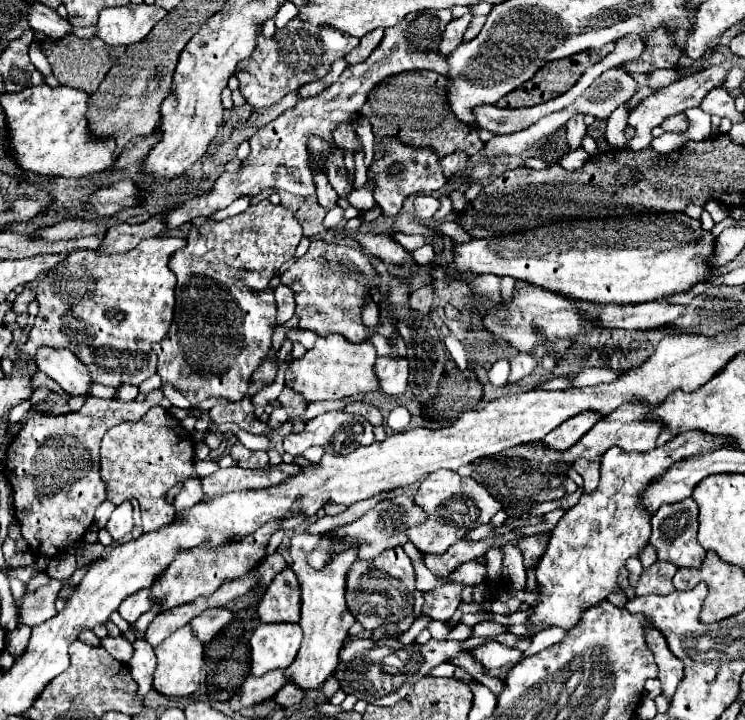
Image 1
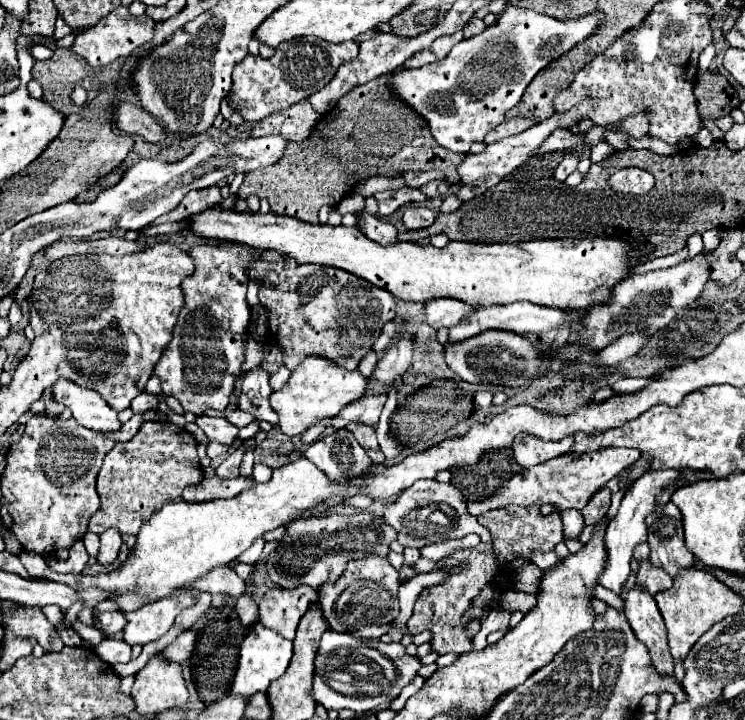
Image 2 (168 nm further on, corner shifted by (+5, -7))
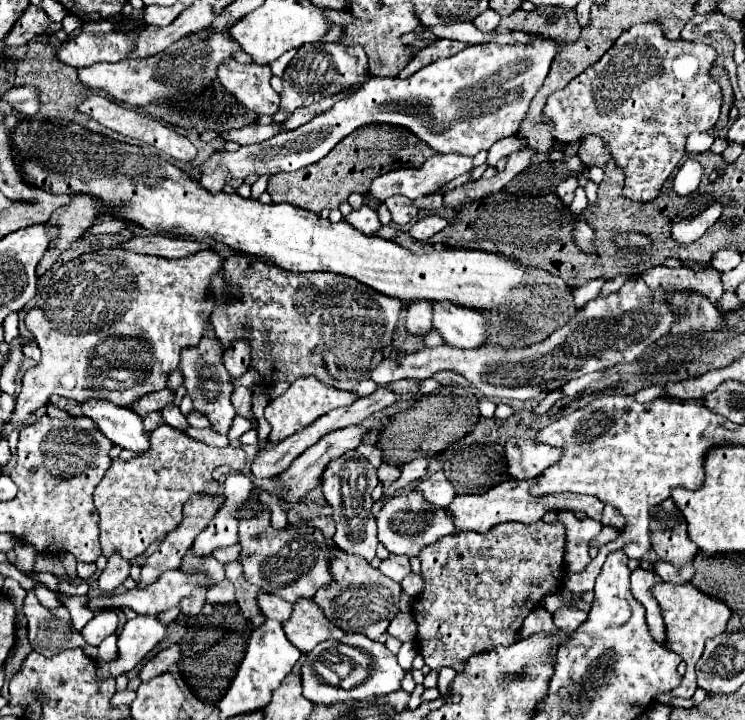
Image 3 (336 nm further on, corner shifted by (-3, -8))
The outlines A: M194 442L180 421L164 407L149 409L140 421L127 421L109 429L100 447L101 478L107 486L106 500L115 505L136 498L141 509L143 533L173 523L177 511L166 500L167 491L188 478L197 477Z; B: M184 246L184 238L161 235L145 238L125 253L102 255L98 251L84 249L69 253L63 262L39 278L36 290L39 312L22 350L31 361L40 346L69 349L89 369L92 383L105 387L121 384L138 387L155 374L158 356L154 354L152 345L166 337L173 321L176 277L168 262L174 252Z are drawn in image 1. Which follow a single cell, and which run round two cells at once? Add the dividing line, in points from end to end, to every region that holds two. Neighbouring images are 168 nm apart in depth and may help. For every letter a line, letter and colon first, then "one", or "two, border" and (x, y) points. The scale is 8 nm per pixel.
A: one
B: one

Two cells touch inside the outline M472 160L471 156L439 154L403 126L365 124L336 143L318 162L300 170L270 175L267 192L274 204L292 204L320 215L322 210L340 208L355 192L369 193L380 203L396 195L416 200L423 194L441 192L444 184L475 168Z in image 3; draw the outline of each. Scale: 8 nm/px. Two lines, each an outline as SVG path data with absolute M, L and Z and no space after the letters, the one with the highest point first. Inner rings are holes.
M386 123L365 124L359 126L348 137L336 143L336 146L318 162L300 168L300 170L270 175L267 192L272 197L271 200L274 204L292 204L292 206L320 215L322 210L340 208L340 204L348 202L348 196L355 192L363 195L369 193L370 184L382 174L400 168L421 168L424 162L428 161L428 158L436 156L436 154L436 150L403 126Z
M437 153L436 156L428 158L428 161L424 162L421 168L400 168L399 170L386 172L386 174L382 174L379 178L375 178L369 186L369 194L380 200L381 203L385 202L387 198L396 195L416 200L416 198L423 196L423 194L441 192L440 188L444 184L451 182L453 178L470 173L475 168L472 165L472 160L471 156Z

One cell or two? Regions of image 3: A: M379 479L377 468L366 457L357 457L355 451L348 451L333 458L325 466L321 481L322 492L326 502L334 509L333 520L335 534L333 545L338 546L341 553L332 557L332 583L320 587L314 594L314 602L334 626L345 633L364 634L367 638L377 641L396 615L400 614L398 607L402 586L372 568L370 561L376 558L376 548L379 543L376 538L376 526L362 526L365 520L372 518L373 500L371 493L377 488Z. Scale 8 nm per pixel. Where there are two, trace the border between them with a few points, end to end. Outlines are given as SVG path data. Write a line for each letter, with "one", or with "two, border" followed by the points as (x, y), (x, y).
A: two, border (341, 551), (361, 555), (369, 562)

